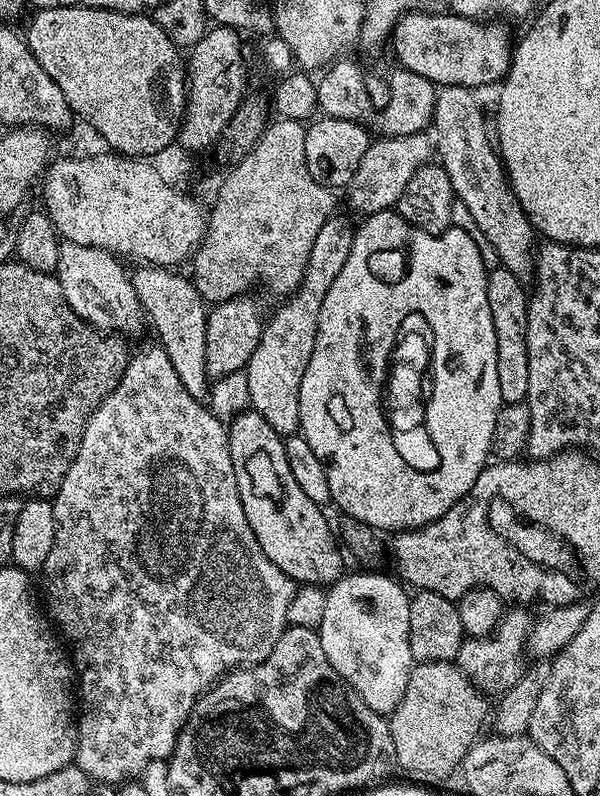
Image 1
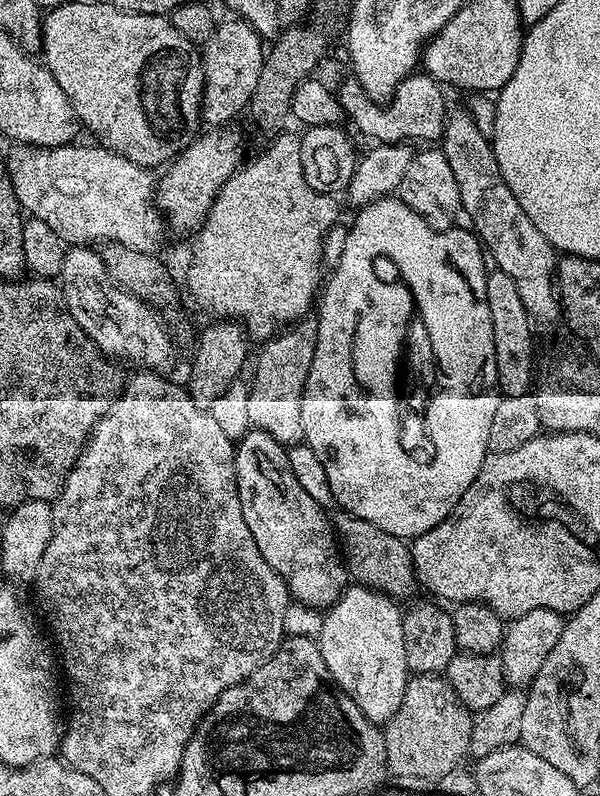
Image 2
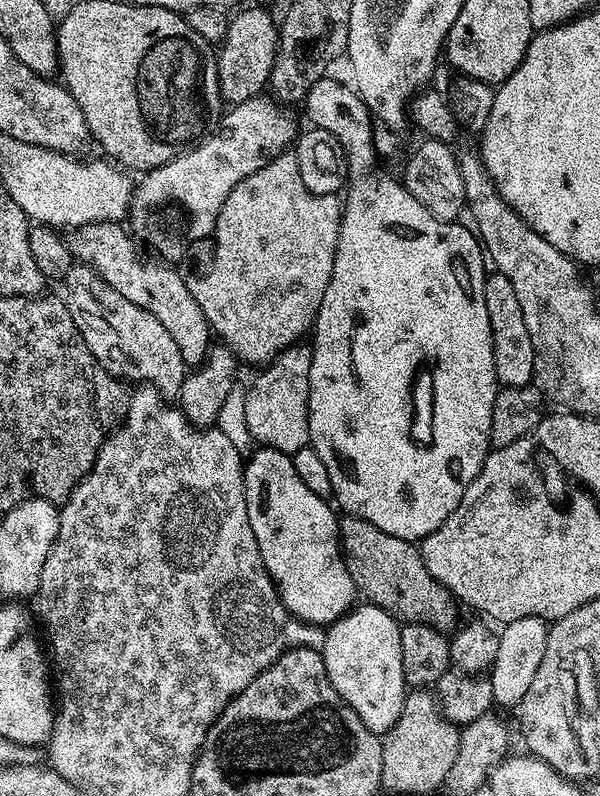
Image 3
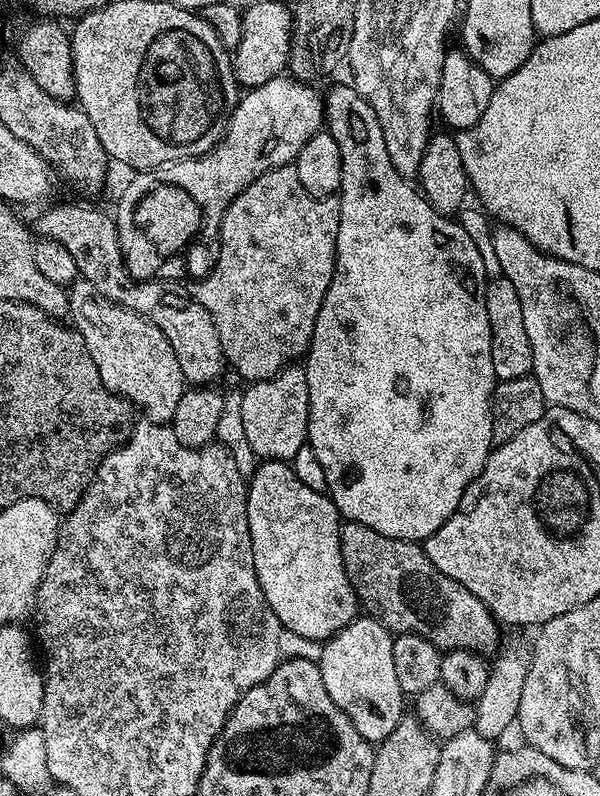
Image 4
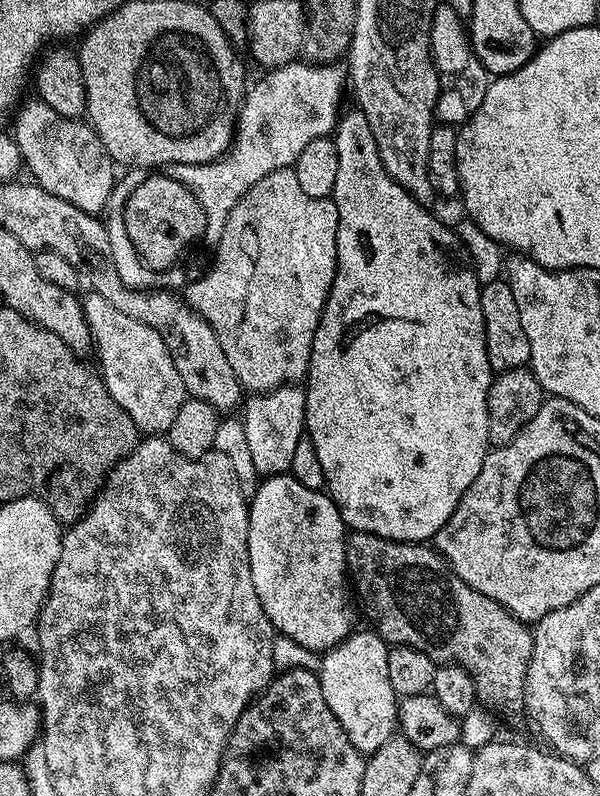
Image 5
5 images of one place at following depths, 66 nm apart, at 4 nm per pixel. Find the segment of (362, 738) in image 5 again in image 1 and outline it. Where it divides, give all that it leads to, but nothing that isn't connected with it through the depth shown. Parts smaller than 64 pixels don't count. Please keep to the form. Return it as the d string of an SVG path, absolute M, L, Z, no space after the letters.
M351 572L341 576L327 589L326 610L318 629L322 650L326 650L330 666L338 670L341 678L359 694L366 706L370 706L370 710L391 714L398 702L402 702L402 694L406 694L406 682L410 682L414 667L410 654L410 596L409 593L404 593L405 585L391 575L388 577L380 572Z

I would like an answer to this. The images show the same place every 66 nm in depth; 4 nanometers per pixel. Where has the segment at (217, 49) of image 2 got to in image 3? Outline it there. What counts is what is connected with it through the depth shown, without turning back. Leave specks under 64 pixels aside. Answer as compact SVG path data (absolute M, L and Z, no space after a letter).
M244 8L236 17L233 15L229 19L228 29L219 45L216 58L216 75L220 77L220 96L228 99L229 105L246 102L254 96L261 95L269 87L268 78L276 61L277 47L278 24L275 19L272 21L270 13L263 12L260 8Z

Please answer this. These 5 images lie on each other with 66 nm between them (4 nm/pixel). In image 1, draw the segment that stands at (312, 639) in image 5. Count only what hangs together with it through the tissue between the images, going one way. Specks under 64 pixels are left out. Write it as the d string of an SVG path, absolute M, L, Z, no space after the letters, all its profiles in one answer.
M254 410L239 412L227 425L228 445L230 446L230 462L234 462L234 478L238 482L238 494L242 498L242 510L246 510L246 522L250 522L250 530L254 530L254 538L258 538L258 546L262 546L262 554L282 570L289 578L300 586L331 586L345 575L344 556L338 543L337 533L328 525L324 517L325 509L321 505L310 502L306 493L298 486L294 474L290 474L290 462L286 462L284 440Z

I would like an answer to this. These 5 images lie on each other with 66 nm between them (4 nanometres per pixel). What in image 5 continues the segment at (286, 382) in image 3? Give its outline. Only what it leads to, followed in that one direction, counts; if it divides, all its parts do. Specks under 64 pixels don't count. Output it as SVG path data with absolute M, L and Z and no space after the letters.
M299 383L283 384L281 388L275 388L269 392L258 392L249 395L242 404L242 419L246 430L246 447L250 449L250 458L254 462L254 470L257 477L278 476L288 474L292 471L294 462L294 450L298 442L305 439L306 429L304 419L306 418L305 389Z

